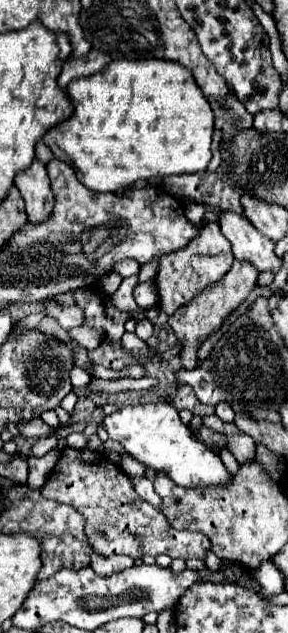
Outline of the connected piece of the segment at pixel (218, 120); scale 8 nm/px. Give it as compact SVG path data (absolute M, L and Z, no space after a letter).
M229 97L225 105L219 105L209 99L215 113L215 127L223 129L223 141L235 133L235 129L245 129L253 125L253 115L243 107L243 103L237 101L237 97Z

